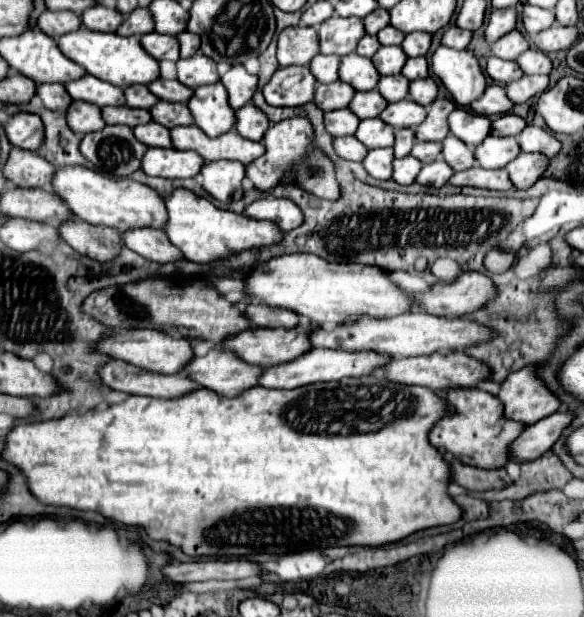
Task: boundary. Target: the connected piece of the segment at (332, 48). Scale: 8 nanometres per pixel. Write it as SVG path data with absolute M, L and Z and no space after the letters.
M332 16L318 26L318 40L322 54L346 56L356 50L360 36L366 34L360 18Z

